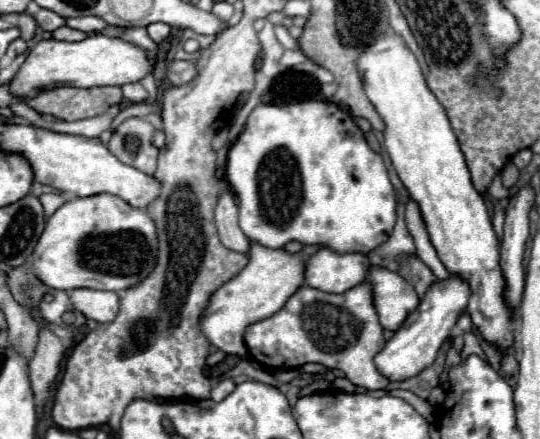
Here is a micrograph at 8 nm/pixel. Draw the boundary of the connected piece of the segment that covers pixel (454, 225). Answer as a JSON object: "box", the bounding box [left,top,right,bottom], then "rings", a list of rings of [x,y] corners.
{"box":[357,34,515,350],"rings":[[[381,34],[361,52],[357,70],[363,78],[369,102],[385,122],[383,144],[409,196],[419,202],[427,232],[441,262],[451,274],[465,278],[471,286],[473,296],[467,310],[473,324],[487,342],[501,350],[507,348],[515,338],[515,318],[503,300],[505,278],[499,268],[499,242],[483,196],[473,188],[449,118],[433,92],[429,92],[415,54],[399,34]]]}

